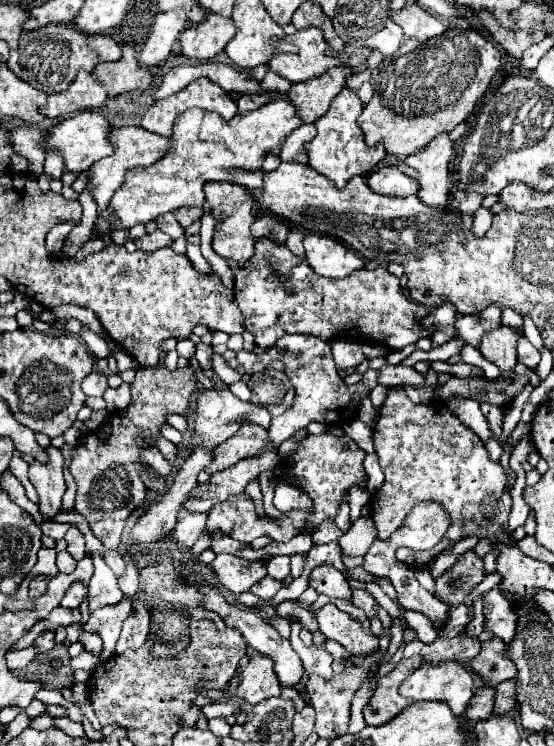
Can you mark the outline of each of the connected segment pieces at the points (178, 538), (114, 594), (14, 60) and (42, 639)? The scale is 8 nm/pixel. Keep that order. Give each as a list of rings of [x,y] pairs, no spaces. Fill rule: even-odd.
[[[182,510],[178,514],[178,522],[174,526],[172,540],[190,548],[202,536],[202,532],[206,528],[206,520],[208,520],[208,512],[192,514],[188,510]]]
[[[92,552],[94,562],[94,576],[88,584],[90,588],[90,612],[104,606],[104,604],[118,604],[122,600],[122,592],[118,588],[118,578],[104,562],[100,552]]]
[[[50,24],[50,26],[34,30],[30,34],[30,40],[26,40],[26,32],[24,32],[18,48],[10,50],[8,66],[18,78],[26,80],[30,86],[50,94],[50,92],[66,90],[78,70],[94,70],[98,62],[118,60],[120,56],[122,56],[120,46],[110,36],[84,34],[68,26]]]
[[[42,632],[42,634],[36,638],[34,646],[36,646],[40,652],[52,650],[52,648],[54,648],[54,632]]]

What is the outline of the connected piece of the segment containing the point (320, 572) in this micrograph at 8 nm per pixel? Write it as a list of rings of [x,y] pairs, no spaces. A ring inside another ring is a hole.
[[[326,562],[312,570],[310,586],[314,590],[318,590],[320,594],[326,594],[326,596],[332,596],[332,598],[350,600],[350,594],[352,594],[344,574],[340,570],[336,570],[332,564],[326,564]]]

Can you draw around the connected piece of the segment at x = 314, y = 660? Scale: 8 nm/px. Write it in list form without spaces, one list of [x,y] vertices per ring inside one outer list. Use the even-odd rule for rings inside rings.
[[[290,620],[290,626],[292,626],[290,642],[292,642],[292,648],[298,652],[298,656],[302,658],[304,670],[308,674],[318,674],[318,676],[326,678],[326,674],[330,674],[330,670],[332,670],[332,656],[328,656],[328,652],[324,648],[306,648],[302,644],[302,640],[300,640],[302,624],[298,620]]]

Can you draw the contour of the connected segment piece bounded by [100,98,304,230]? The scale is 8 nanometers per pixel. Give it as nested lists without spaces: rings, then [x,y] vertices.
[[[282,98],[272,100],[254,112],[236,114],[230,122],[224,122],[216,112],[200,108],[186,110],[174,126],[172,150],[160,162],[128,172],[124,184],[110,200],[108,210],[100,216],[110,220],[110,214],[116,212],[124,230],[130,230],[134,224],[152,222],[174,208],[202,206],[206,182],[234,182],[234,170],[238,168],[246,172],[258,170],[268,154],[280,154],[284,138],[288,138],[292,130],[300,128],[300,124],[304,122],[296,114],[296,108]]]

